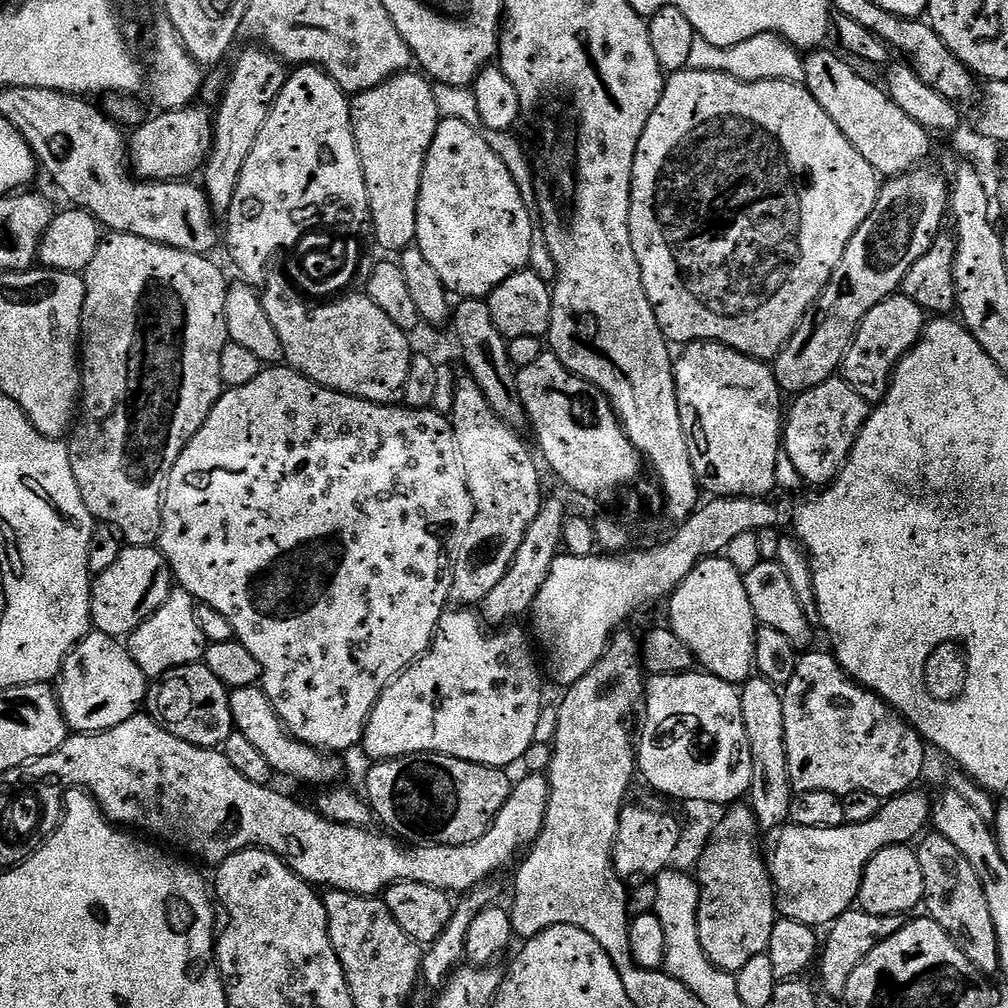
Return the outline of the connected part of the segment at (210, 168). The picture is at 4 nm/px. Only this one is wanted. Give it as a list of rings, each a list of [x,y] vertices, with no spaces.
[[[260,46],[248,47],[252,48],[237,58],[228,76],[228,85],[222,88],[220,105],[214,108],[212,151],[202,169],[202,187],[216,214],[226,214],[230,210],[242,166],[246,158],[250,158],[250,150],[254,150],[254,142],[258,142],[258,130],[266,126],[272,103],[278,98],[286,79],[286,65],[279,56]]]

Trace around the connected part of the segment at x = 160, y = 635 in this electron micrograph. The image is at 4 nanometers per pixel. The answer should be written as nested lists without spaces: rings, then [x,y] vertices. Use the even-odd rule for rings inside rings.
[[[173,587],[172,593],[162,602],[162,606],[140,628],[132,631],[126,647],[131,652],[134,662],[138,662],[145,676],[155,678],[174,670],[178,666],[199,664],[207,650],[208,639],[202,634],[196,617],[197,601],[185,588]]]

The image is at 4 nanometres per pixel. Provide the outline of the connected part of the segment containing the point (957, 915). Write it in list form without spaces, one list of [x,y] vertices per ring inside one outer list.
[[[928,835],[919,841],[920,848],[915,849],[918,866],[922,866],[922,904],[925,909],[928,907],[927,915],[952,935],[952,941],[962,950],[962,954],[966,954],[966,958],[970,958],[979,972],[999,973],[998,934],[994,934],[990,905],[986,903],[986,894],[982,891],[982,882],[978,882],[978,874],[974,874],[974,866],[966,862],[962,850],[958,850],[950,838]]]

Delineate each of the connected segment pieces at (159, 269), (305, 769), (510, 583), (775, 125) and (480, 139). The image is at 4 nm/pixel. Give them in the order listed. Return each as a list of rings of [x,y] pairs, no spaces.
[[[109,231],[101,239],[94,258],[90,258],[90,266],[82,273],[86,298],[82,306],[78,349],[80,362],[78,419],[66,440],[70,454],[70,470],[74,470],[74,482],[78,482],[78,490],[82,490],[82,502],[86,502],[86,510],[90,510],[92,517],[99,523],[108,524],[116,529],[123,543],[134,548],[150,548],[159,541],[164,488],[168,484],[170,470],[174,470],[174,462],[178,462],[182,450],[191,442],[194,434],[202,430],[210,410],[218,403],[226,388],[222,382],[222,350],[230,342],[226,330],[226,294],[230,280],[229,277],[224,277],[223,270],[214,261],[208,259],[212,258],[198,252],[187,252],[158,242],[150,242],[134,234]]]
[[[263,687],[233,688],[228,693],[230,698],[230,714],[235,731],[246,734],[253,746],[258,746],[260,753],[270,762],[273,773],[284,776],[293,776],[304,784],[320,784],[319,786],[332,786],[337,783],[340,776],[340,764],[335,755],[312,748],[301,740],[295,740],[284,723],[278,718],[270,698]]]
[[[545,499],[538,518],[530,522],[530,530],[526,530],[526,538],[522,538],[522,546],[518,546],[518,552],[514,554],[506,574],[502,574],[502,582],[498,582],[498,586],[494,586],[494,590],[490,590],[482,602],[482,616],[489,625],[507,625],[515,621],[512,620],[515,616],[520,616],[523,612],[525,615],[531,609],[538,598],[538,590],[542,590],[542,585],[550,574],[550,566],[554,566],[557,556],[561,555],[565,515],[566,509],[562,501]]]
[[[685,70],[671,73],[664,81],[662,98],[654,114],[650,114],[634,154],[630,206],[630,242],[642,270],[646,298],[650,298],[654,318],[658,318],[664,339],[676,346],[698,340],[712,340],[715,344],[724,344],[727,348],[753,356],[755,360],[775,361],[778,353],[784,349],[784,344],[800,325],[806,310],[828,285],[832,271],[838,266],[850,238],[854,238],[854,230],[858,230],[858,226],[866,222],[870,210],[874,210],[881,183],[881,177],[870,166],[870,162],[866,162],[866,158],[862,158],[862,154],[850,146],[846,134],[834,126],[830,114],[826,114],[826,110],[814,102],[803,83],[790,80],[746,82],[727,76],[725,72]]]
[[[441,119],[438,130],[434,134],[434,142],[430,142],[426,162],[422,170],[422,186],[418,194],[418,214],[416,215],[416,243],[415,247],[422,250],[426,257],[426,262],[434,266],[434,271],[438,273],[438,278],[442,278],[444,287],[456,298],[467,298],[470,300],[483,300],[492,295],[494,289],[506,278],[510,278],[516,272],[523,272],[529,267],[532,229],[534,227],[534,217],[530,210],[522,202],[522,195],[519,194],[518,186],[515,185],[514,178],[506,168],[506,163],[490,148],[490,143],[486,142],[485,133],[479,127],[472,127],[460,120]]]

